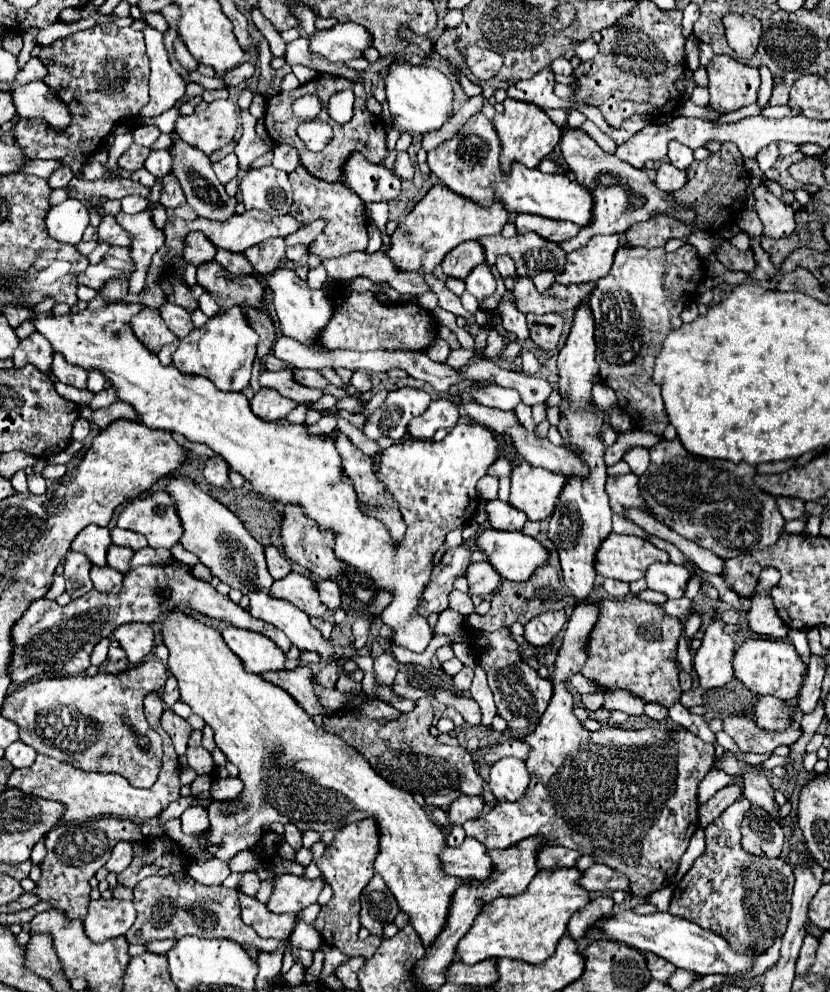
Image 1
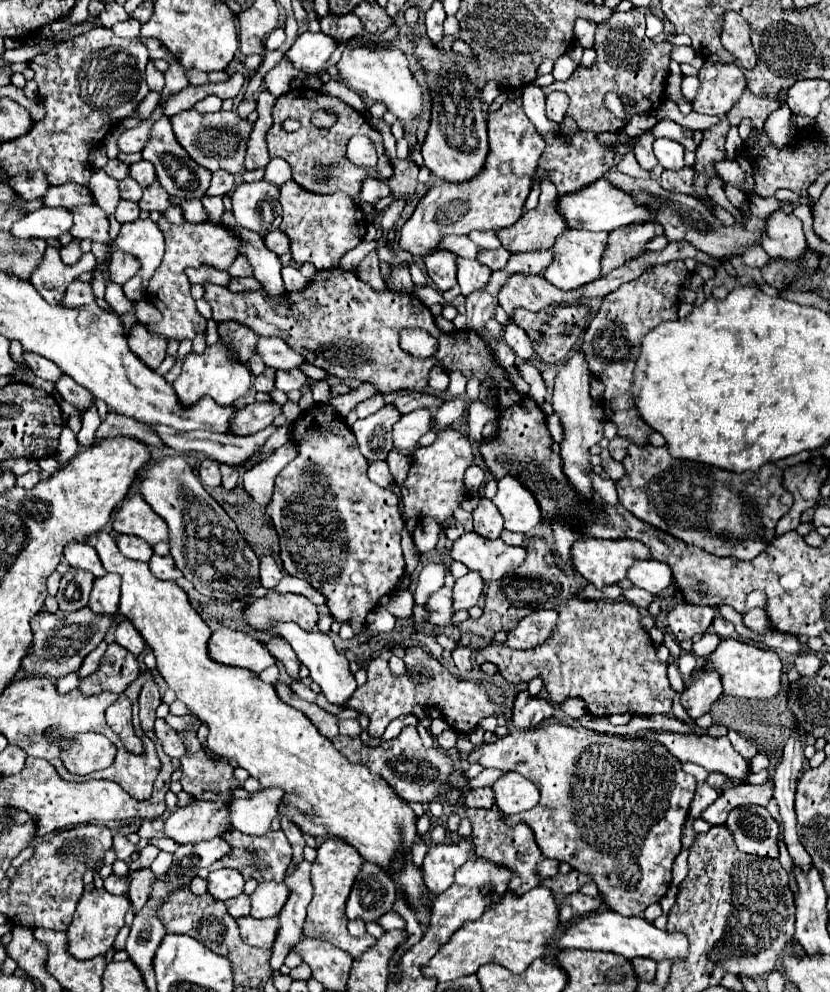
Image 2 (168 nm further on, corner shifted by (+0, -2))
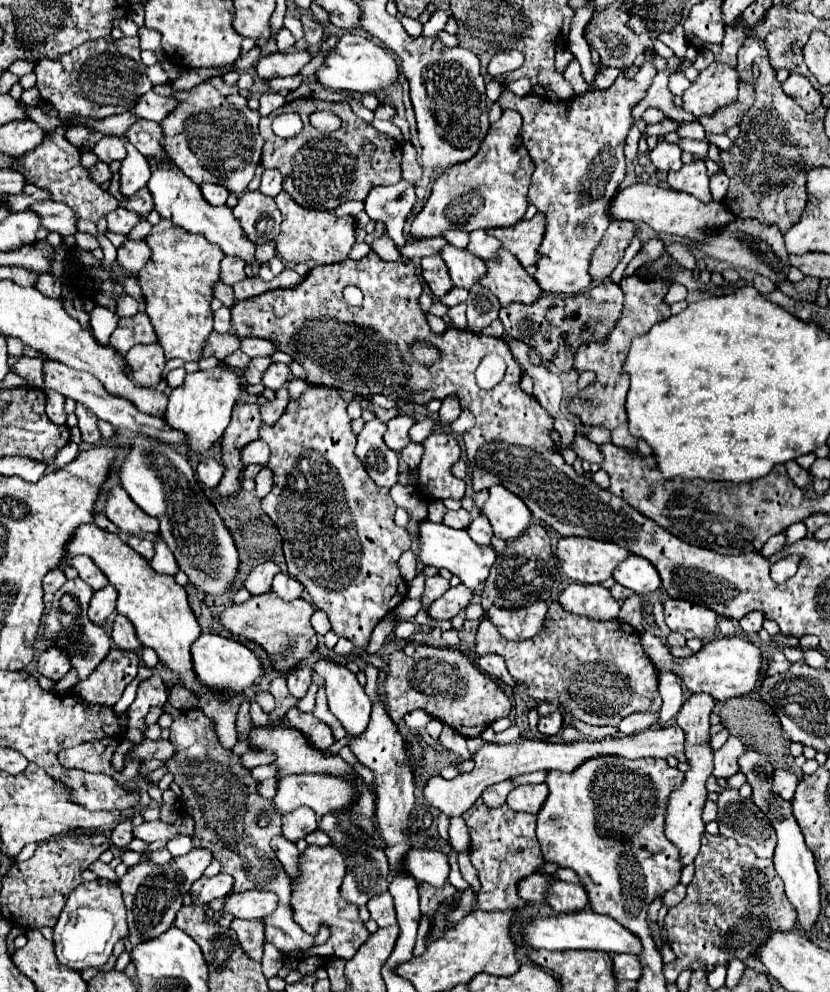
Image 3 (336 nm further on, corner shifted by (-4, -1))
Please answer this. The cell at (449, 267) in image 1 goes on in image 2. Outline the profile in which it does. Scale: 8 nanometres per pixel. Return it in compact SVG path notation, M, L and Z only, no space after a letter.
M436 250L430 256L424 258L424 264L428 268L428 276L434 280L436 288L440 292L450 290L456 286L456 272L458 272L458 256L450 254L448 250Z

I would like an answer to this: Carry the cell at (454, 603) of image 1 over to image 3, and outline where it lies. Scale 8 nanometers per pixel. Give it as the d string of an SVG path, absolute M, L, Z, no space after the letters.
M440 575L428 577L424 593L422 593L422 609L428 611L428 607L432 605L432 601L436 601L438 597L442 597L448 589L450 589L450 585L448 585L448 581L444 577L440 577Z

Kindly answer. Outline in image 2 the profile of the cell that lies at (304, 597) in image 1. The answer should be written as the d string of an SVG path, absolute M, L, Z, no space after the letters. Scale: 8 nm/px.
M270 590L262 598L256 598L244 610L244 620L258 630L270 628L276 620L292 620L298 622L304 630L316 630L318 618L318 610L308 598L302 598L298 594L280 594L274 590Z

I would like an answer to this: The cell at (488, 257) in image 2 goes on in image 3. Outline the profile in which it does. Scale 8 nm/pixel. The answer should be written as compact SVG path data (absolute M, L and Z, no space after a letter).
M472 231L470 233L470 241L468 241L468 245L466 245L466 249L472 253L472 255L476 255L476 257L480 257L480 259L492 259L492 257L496 257L496 251L502 247L502 243L496 239L496 237L492 237L492 235L488 235L486 231Z

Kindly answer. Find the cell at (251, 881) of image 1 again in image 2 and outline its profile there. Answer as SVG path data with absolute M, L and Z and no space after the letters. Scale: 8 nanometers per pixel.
M214 870L208 874L208 892L216 900L230 900L244 892L244 882L238 870Z

